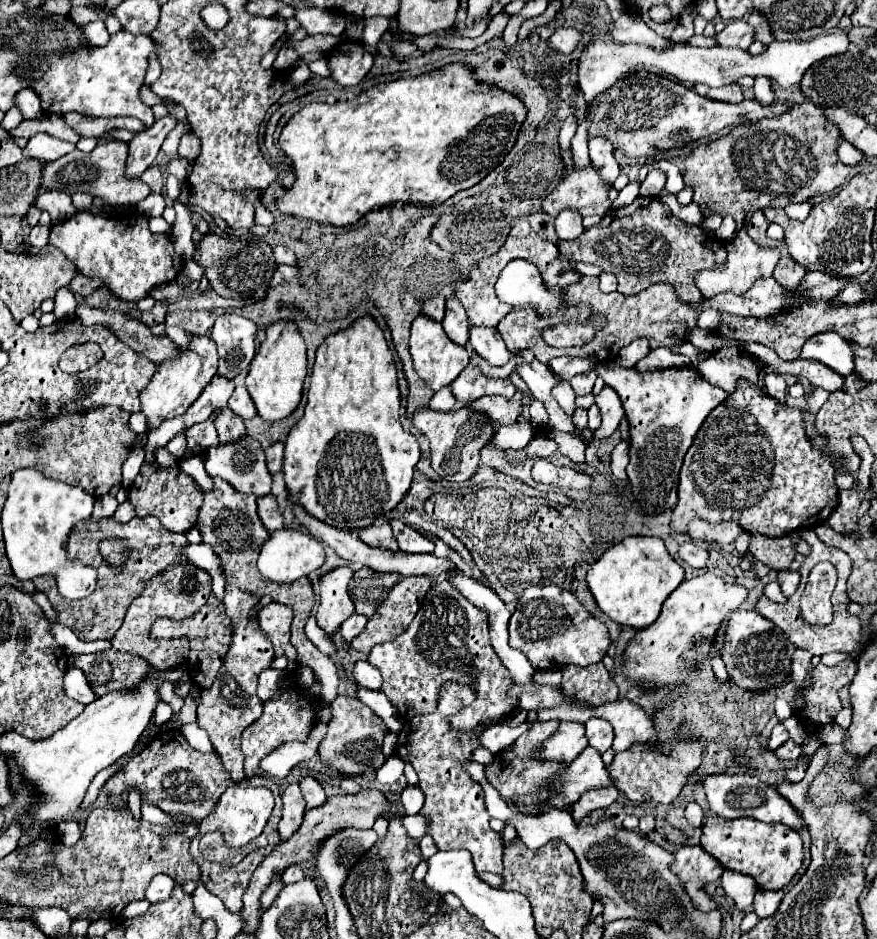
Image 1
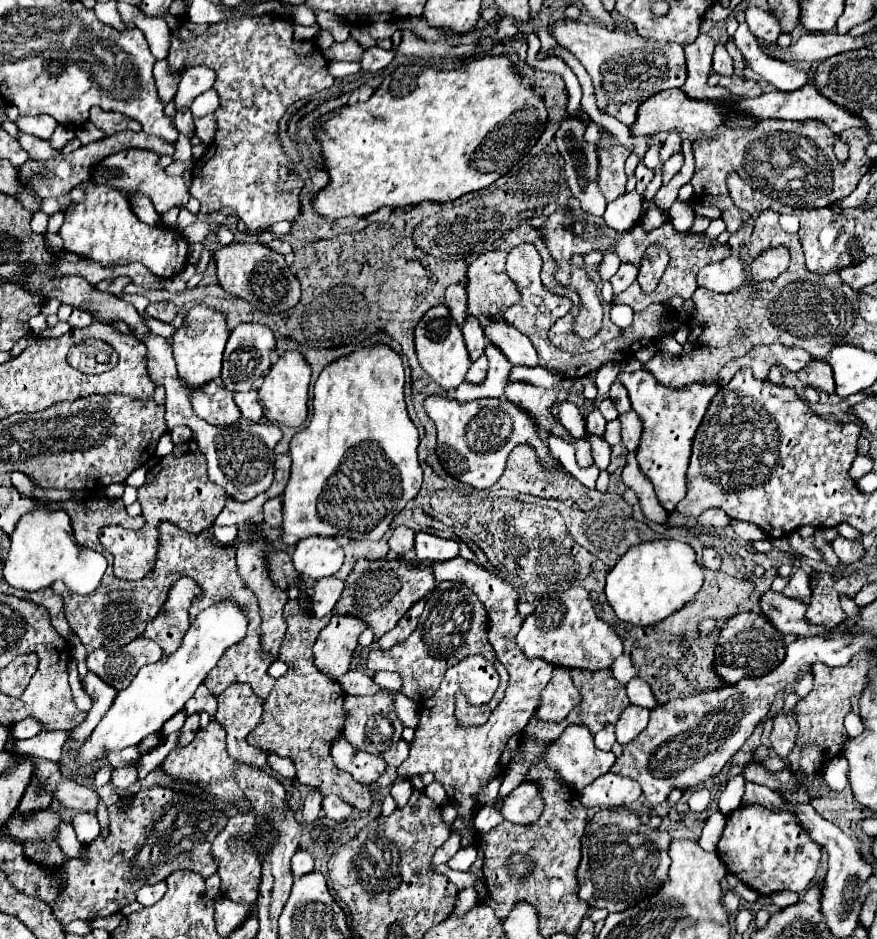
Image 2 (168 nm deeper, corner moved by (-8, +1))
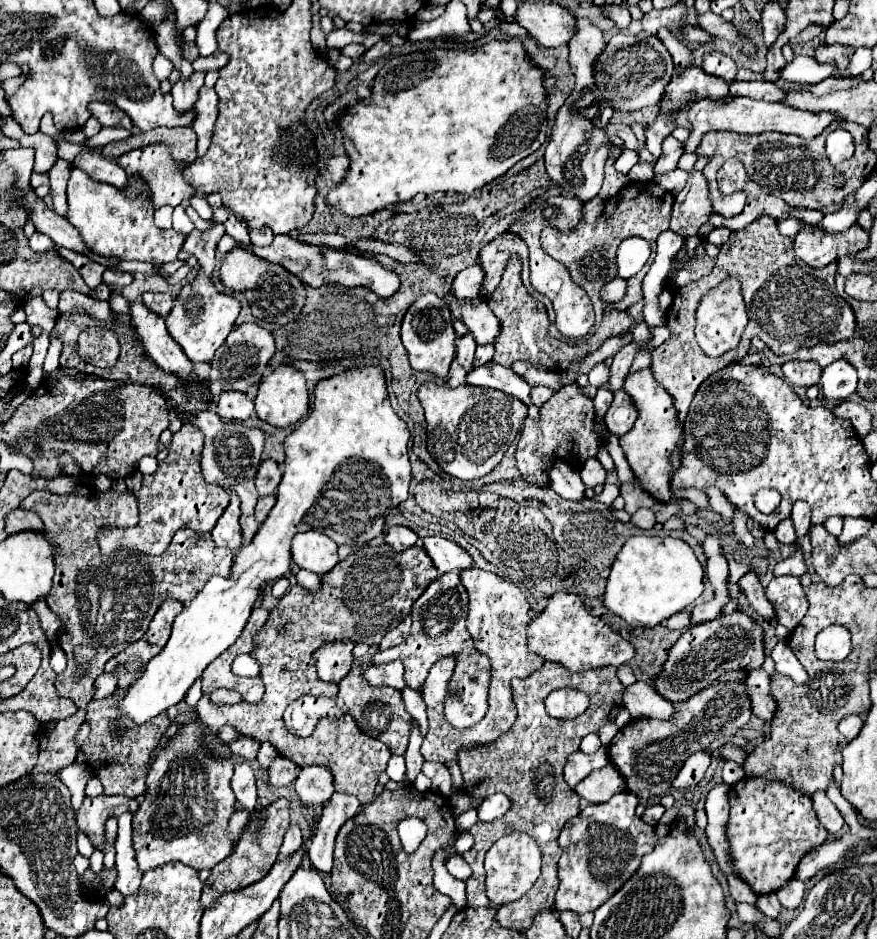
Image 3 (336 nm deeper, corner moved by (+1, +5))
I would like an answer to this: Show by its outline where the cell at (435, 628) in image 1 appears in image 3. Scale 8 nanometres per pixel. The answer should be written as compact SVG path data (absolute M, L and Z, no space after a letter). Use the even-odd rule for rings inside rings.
M444 573L430 587L416 599L412 607L412 631L404 643L390 647L386 651L378 651L372 659L374 665L388 663L400 659L404 663L404 679L410 689L420 689L428 677L430 667L446 655L456 655L458 665L452 676L449 687L455 694L449 694L445 700L444 715L448 723L456 729L476 725L486 713L486 699L488 699L488 683L490 683L490 662L488 657L474 648L474 643L468 629L466 629L466 615L468 615L468 593L460 581L460 573Z

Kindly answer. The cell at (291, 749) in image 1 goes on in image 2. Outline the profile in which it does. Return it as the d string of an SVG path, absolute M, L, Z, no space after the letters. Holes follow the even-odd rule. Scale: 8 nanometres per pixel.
M269 753L267 755L267 765L279 773L281 777L287 777L287 779L295 779L295 769L289 769L289 765L293 765L293 761L289 761L287 757L279 757L275 753Z

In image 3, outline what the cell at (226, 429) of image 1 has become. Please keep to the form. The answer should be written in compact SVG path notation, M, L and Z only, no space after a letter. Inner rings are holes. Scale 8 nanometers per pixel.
M132 301L130 317L142 339L146 355L150 359L154 359L154 363L158 367L162 367L166 373L178 375L180 379L196 377L192 363L188 361L188 357L184 355L180 345L176 345L176 341L172 341L172 337L166 329L166 323L160 315L152 313L140 301Z

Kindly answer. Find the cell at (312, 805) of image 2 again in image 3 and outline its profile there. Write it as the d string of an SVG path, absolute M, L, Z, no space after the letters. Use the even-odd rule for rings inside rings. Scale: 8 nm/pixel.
M320 765L302 767L294 785L304 805L324 805L334 793L332 771Z

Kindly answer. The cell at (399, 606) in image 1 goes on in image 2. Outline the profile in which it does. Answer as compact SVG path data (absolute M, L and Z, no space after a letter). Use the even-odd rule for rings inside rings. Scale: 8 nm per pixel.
M425 599L417 601L417 603L405 613L405 617L403 617L389 633L385 633L385 637L381 637L381 639L377 641L379 649L391 649L395 643L405 641L405 639L415 631L417 621L419 621L419 617L421 617L421 613L423 613L423 607L425 607Z

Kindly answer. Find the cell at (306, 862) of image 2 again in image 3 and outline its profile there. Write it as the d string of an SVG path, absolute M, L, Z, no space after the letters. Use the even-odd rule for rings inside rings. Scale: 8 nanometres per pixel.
M290 823L288 831L284 835L284 845L280 849L280 857L290 857L300 845L302 845L302 831L296 823Z

